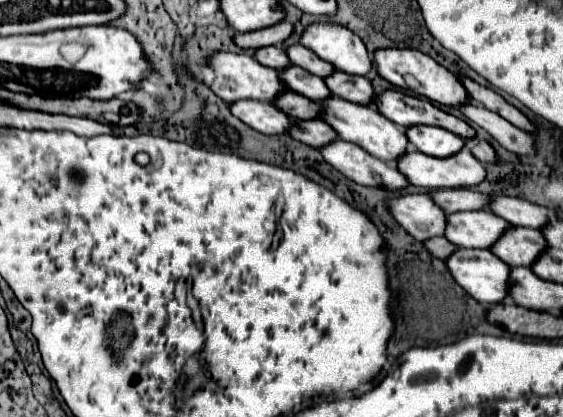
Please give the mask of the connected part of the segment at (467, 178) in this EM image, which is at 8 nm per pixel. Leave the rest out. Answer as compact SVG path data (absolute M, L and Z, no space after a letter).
M464 147L460 153L456 153L454 157L446 157L446 159L438 159L438 157L430 157L430 155L422 155L420 151L408 151L406 155L402 155L396 163L396 167L400 169L400 173L404 173L412 185L424 187L424 189L454 189L454 187L472 187L472 185L480 185L486 179L486 167L472 155L468 147Z

